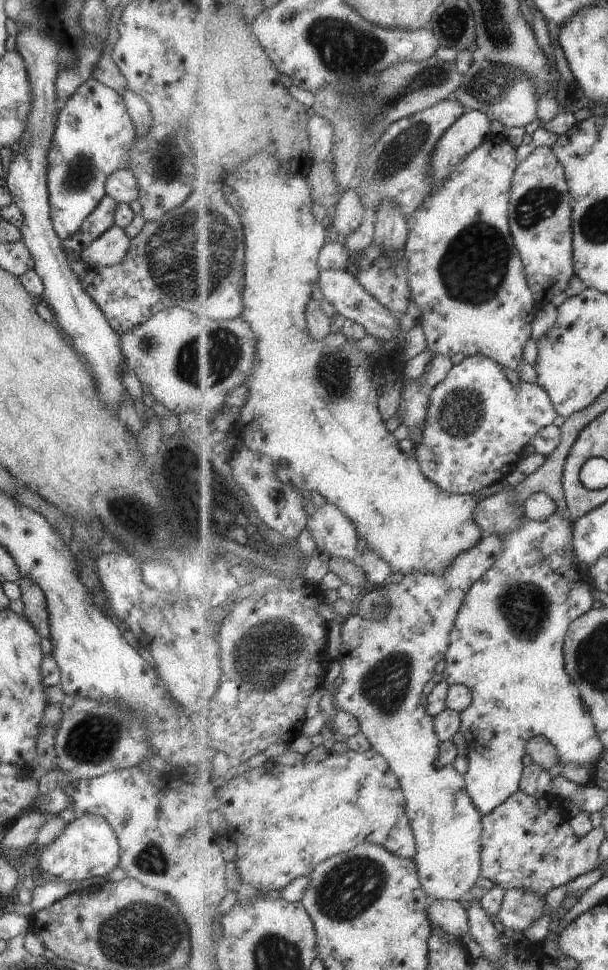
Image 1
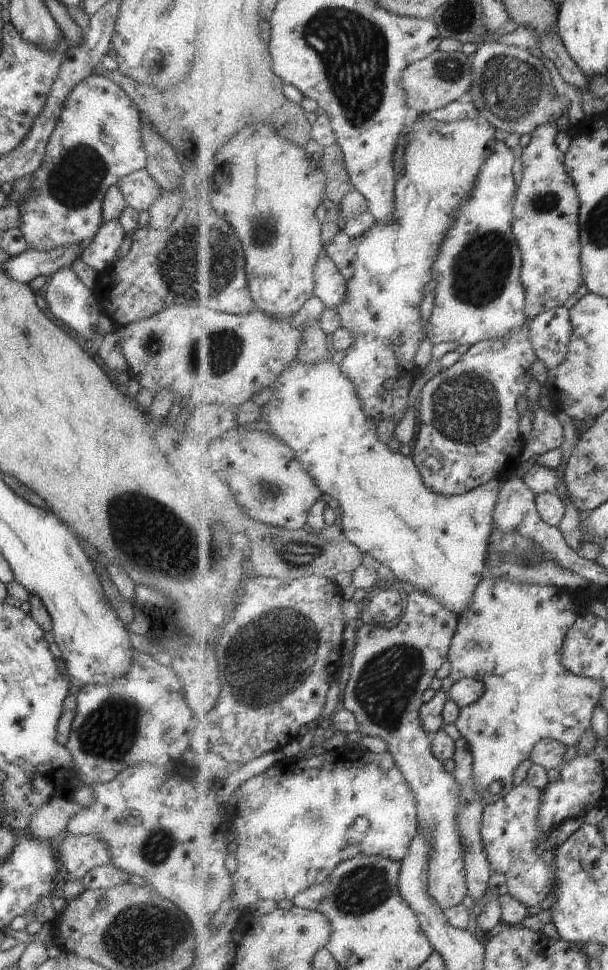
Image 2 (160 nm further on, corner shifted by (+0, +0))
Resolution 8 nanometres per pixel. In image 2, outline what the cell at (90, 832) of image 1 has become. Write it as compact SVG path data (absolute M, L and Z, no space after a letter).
M67 835L56 852L59 867L75 880L89 869L110 862L106 843L94 835Z

